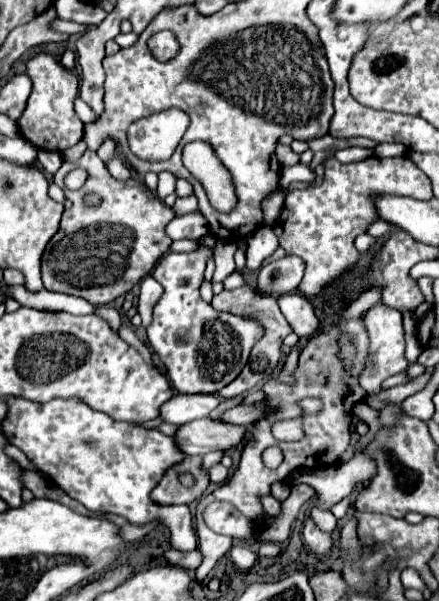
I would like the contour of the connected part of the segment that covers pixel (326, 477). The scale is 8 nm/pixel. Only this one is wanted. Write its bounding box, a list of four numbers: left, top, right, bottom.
[293,454,373,510]

